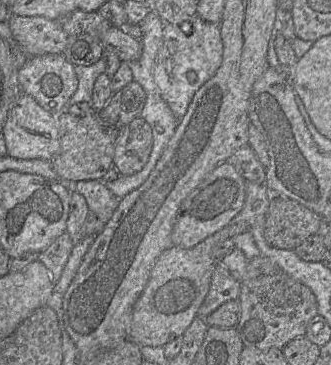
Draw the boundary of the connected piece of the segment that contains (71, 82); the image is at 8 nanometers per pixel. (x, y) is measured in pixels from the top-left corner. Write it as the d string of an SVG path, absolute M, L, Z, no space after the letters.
M63 53L29 57L18 71L18 82L22 93L33 97L44 110L57 119L78 88L74 65L66 60Z

